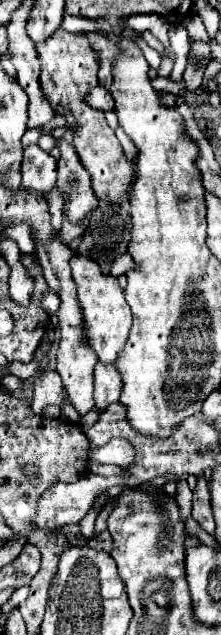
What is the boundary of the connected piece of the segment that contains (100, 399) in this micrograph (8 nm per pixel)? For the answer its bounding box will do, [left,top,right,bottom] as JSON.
[95,364,121,412]

